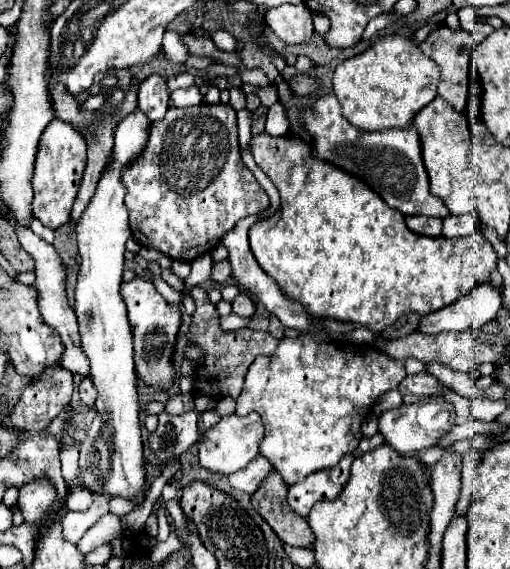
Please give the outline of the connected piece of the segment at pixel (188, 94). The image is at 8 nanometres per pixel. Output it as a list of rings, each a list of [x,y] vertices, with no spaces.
[[[192,85],[188,89],[176,89],[172,93],[172,103],[176,107],[192,107],[192,105],[198,105],[198,87]]]

